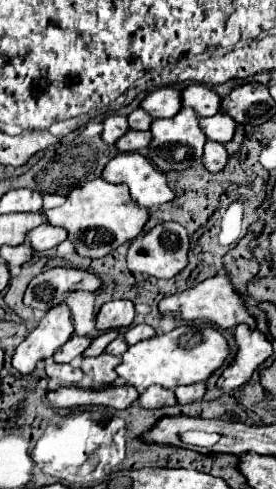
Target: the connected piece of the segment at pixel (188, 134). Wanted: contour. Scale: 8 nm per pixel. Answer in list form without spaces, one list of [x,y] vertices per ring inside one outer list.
[[[183,107],[181,113],[177,113],[177,117],[173,119],[155,119],[151,133],[153,141],[147,147],[147,157],[165,173],[189,169],[197,159],[203,157],[203,145],[207,143],[207,137],[199,127],[197,113],[189,107]]]

